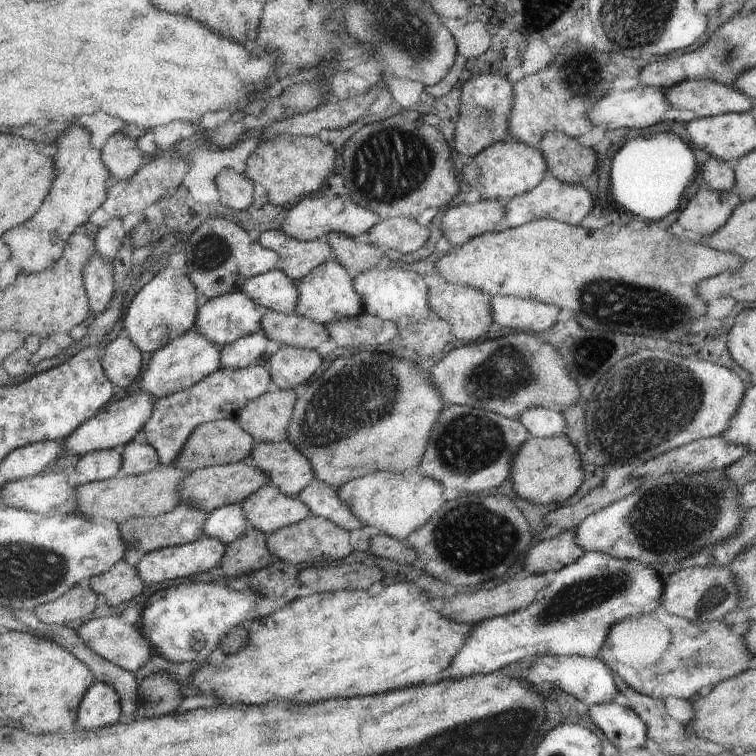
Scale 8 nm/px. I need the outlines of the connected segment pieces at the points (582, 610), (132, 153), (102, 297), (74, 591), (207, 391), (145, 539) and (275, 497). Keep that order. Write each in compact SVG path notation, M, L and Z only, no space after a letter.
M589 550L576 562L559 568L554 580L539 593L539 599L527 608L475 625L469 640L439 681L492 674L527 656L578 655L597 659L613 623L661 608L662 579L653 565L618 560Z
M115 132L107 140L102 150L102 159L111 176L119 182L131 180L145 165L136 136L127 136L123 132Z
M95 254L85 266L85 287L94 314L105 312L115 297L113 262L105 262L101 254Z
M75 586L58 600L37 606L36 616L40 622L49 625L65 626L69 622L79 622L97 610L97 595L91 587Z
M264 361L241 370L221 368L189 390L181 390L177 394L159 399L140 438L157 450L163 465L175 464L177 456L199 426L220 419L239 419L240 412L249 402L264 396L272 389L274 381Z
M182 502L172 512L157 517L136 517L120 524L125 541L138 541L138 548L145 554L160 549L198 542L205 537L205 526L210 513L195 508L191 502Z
M275 484L261 488L247 498L241 507L252 528L269 536L288 525L304 522L312 515L311 508L297 496L288 496Z

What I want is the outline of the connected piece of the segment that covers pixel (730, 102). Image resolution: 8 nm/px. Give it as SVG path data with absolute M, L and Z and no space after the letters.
M685 80L684 82L679 82L679 84L675 84L665 90L665 100L671 104L672 108L689 110L697 118L728 113L749 113L754 104L753 100L749 96L745 96L743 92L739 92L739 90L735 90L735 88L731 88L727 84L713 82L713 80Z

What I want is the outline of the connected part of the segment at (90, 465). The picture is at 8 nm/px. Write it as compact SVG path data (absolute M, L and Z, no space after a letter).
M115 450L89 452L78 460L76 473L83 476L87 483L102 482L123 474L123 458Z

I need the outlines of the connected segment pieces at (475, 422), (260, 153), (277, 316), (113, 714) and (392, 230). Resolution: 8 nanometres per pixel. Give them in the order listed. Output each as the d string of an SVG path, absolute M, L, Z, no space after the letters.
M447 404L431 434L418 472L441 482L457 496L461 492L480 494L500 488L511 476L513 460L532 435L520 419L466 405Z
M275 136L273 140L260 142L256 152L247 162L247 176L252 182L269 190L268 199L276 206L289 208L307 197L318 196L318 190L325 191L326 179L333 177L331 172L337 166L337 146L311 136Z
M269 309L261 324L269 340L275 340L281 346L314 350L331 338L327 325L296 313L287 315Z
M95 682L81 702L77 725L82 730L97 730L121 721L121 694L109 682Z
M406 217L386 219L377 224L369 233L363 233L358 240L383 250L396 250L411 254L423 248L429 240L429 229L419 226L416 220Z

